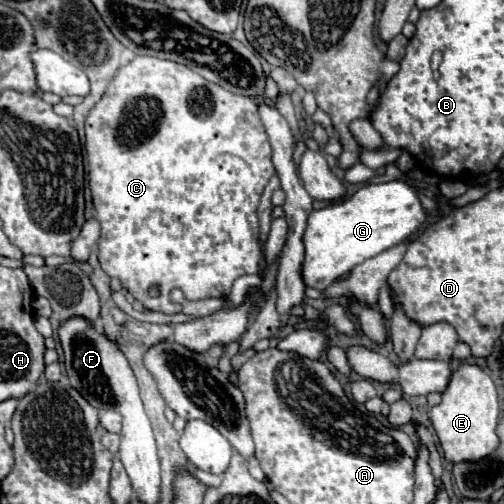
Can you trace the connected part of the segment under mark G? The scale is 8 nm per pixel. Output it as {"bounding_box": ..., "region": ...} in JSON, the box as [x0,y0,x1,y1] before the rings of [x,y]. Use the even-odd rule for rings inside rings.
{"bounding_box":[304,180,426,290],"region":[[[404,180],[362,186],[354,196],[342,204],[314,210],[308,216],[304,234],[304,284],[324,290],[342,274],[350,272],[356,264],[408,240],[426,222],[418,188]]]}

